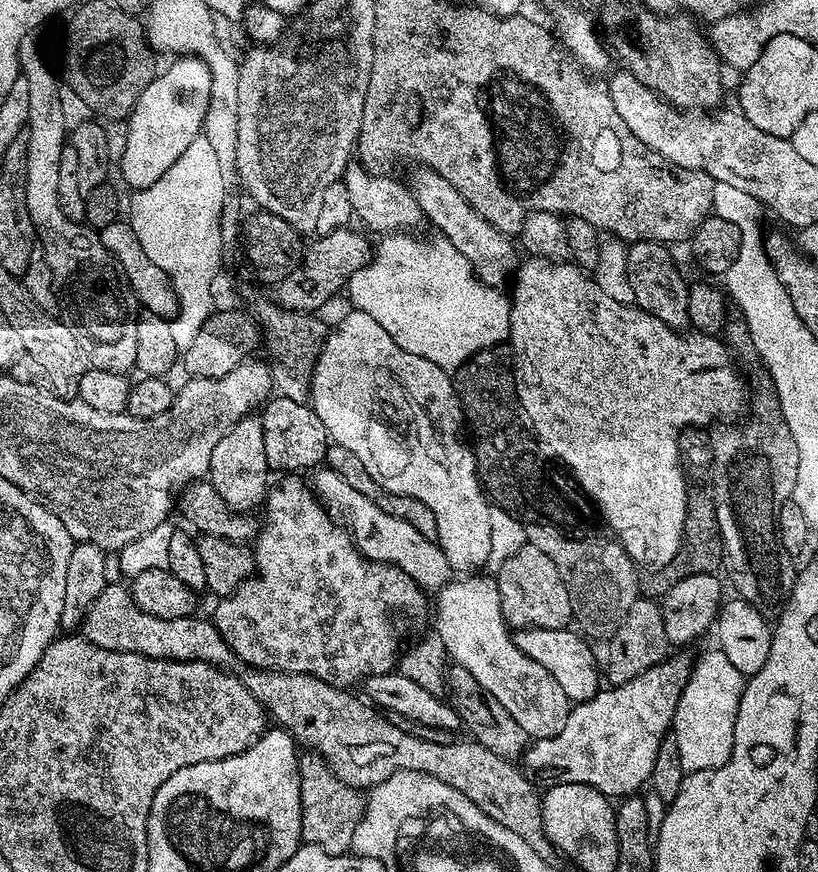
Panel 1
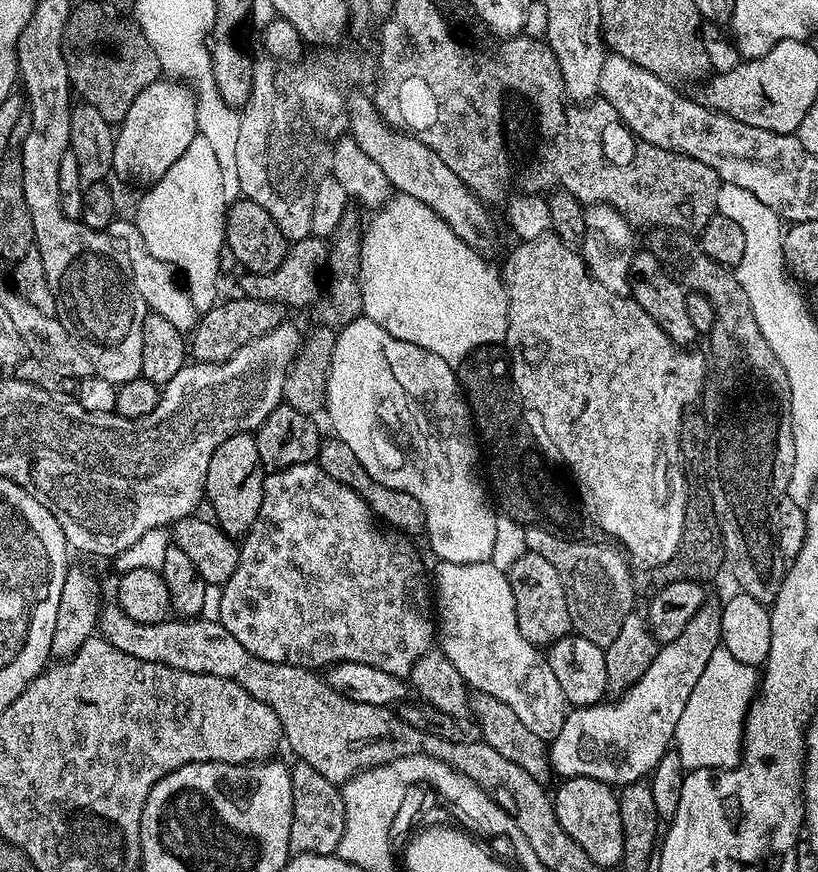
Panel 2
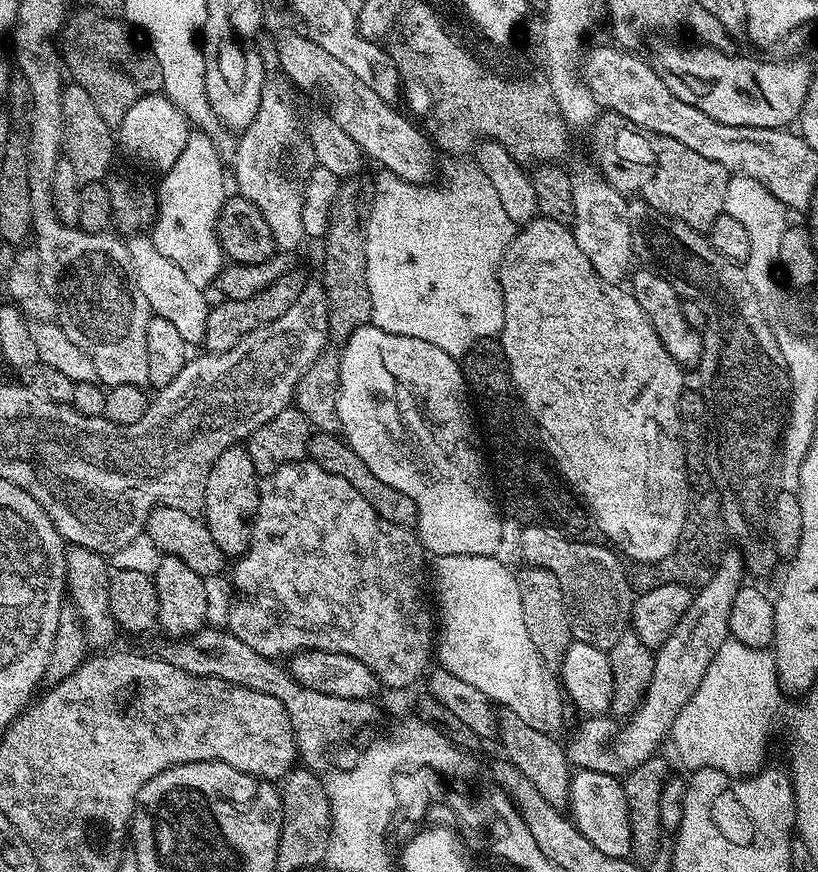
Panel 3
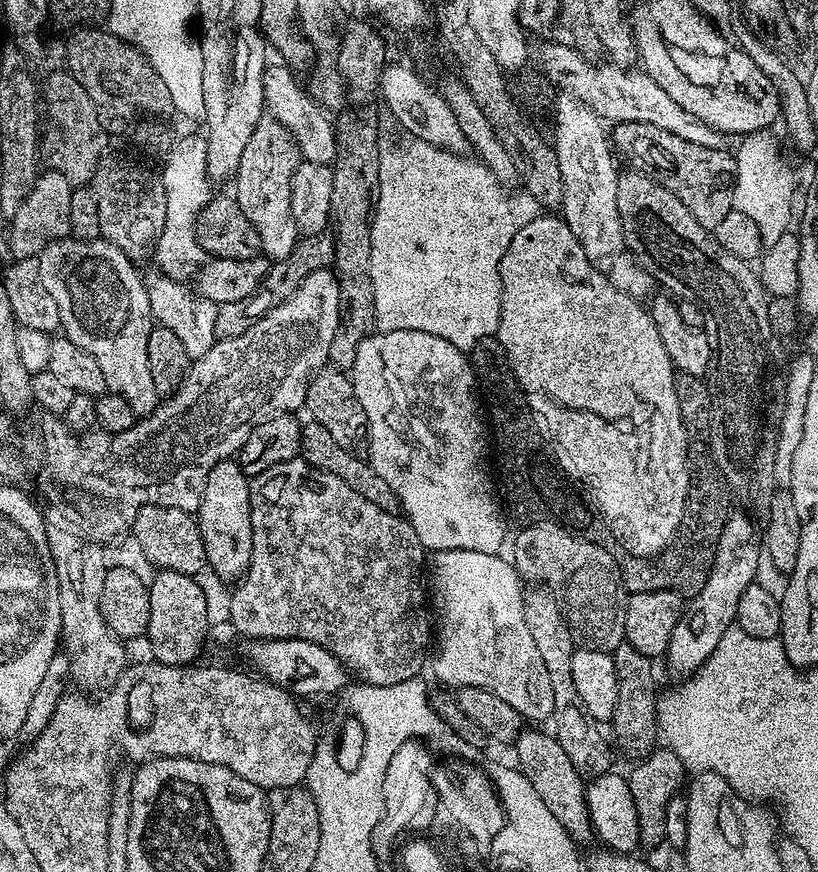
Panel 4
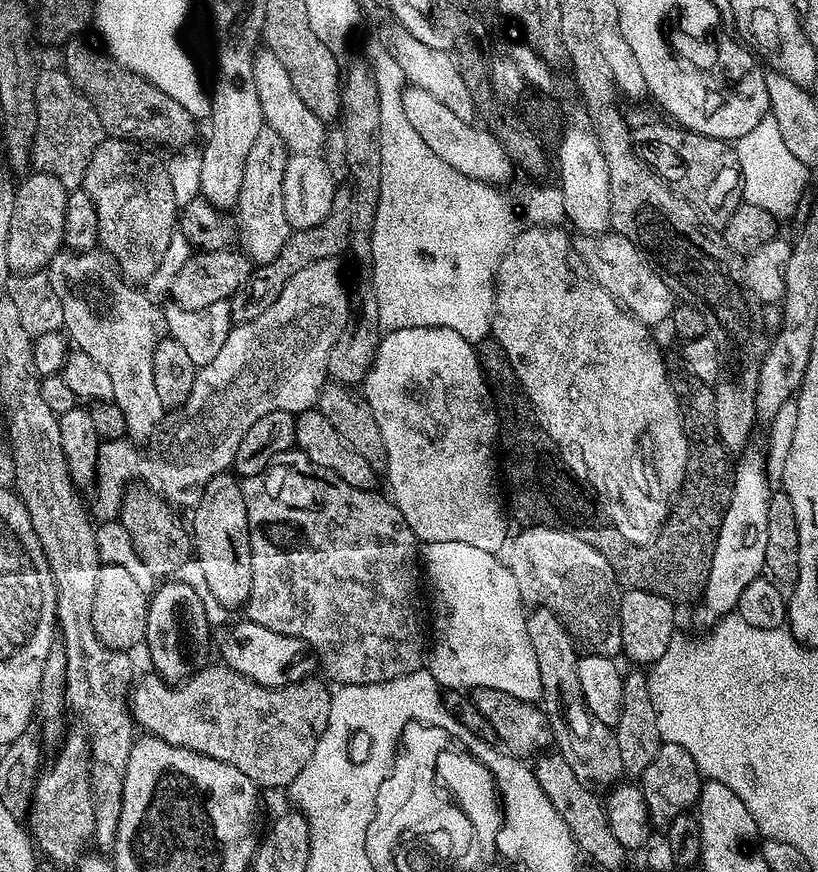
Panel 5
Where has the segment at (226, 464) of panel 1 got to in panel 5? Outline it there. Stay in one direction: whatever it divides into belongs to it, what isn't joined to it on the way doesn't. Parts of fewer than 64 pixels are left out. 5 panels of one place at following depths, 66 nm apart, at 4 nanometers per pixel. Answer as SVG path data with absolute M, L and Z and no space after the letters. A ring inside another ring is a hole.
M228 472L210 478L190 521L194 560L200 564L205 579L203 587L209 597L229 610L243 609L247 605L252 585L250 526L246 518L246 498L242 498L240 485L241 481Z

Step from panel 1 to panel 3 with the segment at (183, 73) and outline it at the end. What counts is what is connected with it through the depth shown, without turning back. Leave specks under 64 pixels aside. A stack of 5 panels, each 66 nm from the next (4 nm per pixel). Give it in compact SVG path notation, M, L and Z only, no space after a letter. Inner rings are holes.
M149 94L138 98L118 125L118 148L132 160L140 164L149 164L152 168L164 172L176 163L181 163L190 143L190 125L185 113L172 105L171 99L163 94Z

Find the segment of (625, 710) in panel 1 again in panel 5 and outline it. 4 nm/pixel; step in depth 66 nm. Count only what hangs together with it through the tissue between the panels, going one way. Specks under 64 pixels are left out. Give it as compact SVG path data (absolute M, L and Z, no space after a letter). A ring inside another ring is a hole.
M749 447L741 458L734 482L732 509L728 512L724 528L714 546L714 562L710 566L710 578L706 578L706 590L695 609L696 620L711 626L724 616L736 612L736 604L742 598L742 590L750 582L761 579L766 562L766 510L770 510L768 499L773 494L766 471L766 456L759 447ZM769 487L769 488L768 488ZM700 608L700 609L699 609Z

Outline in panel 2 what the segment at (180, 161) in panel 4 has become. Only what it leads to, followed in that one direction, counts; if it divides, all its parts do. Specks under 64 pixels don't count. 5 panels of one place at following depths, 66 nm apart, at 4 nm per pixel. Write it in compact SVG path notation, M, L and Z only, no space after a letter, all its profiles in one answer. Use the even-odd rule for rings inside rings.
M197 135L194 142L190 142L186 165L188 173L184 180L188 184L168 184L169 182L157 182L147 189L148 192L140 200L140 205L134 214L135 224L142 232L143 241L146 242L147 249L155 258L160 258L168 262L182 274L183 283L197 313L203 314L212 309L213 304L217 303L216 279L220 276L220 251L225 251L224 242L224 217L226 215L226 201L222 194L222 173L218 167L218 158L214 154L210 142L206 138Z

